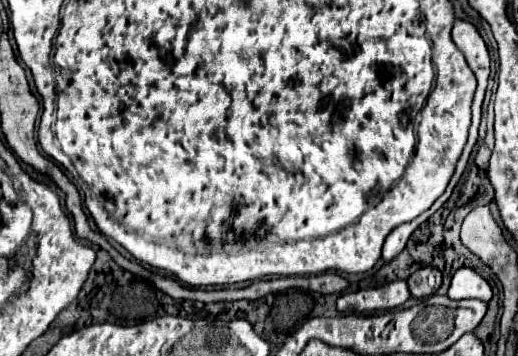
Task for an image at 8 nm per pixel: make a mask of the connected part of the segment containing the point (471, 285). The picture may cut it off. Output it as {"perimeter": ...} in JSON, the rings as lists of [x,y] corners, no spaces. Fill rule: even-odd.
{"perimeter":[[[459,268],[453,274],[451,286],[447,290],[447,296],[451,300],[465,300],[465,298],[473,298],[473,300],[483,300],[489,302],[491,300],[491,288],[489,284],[471,268]]]}

